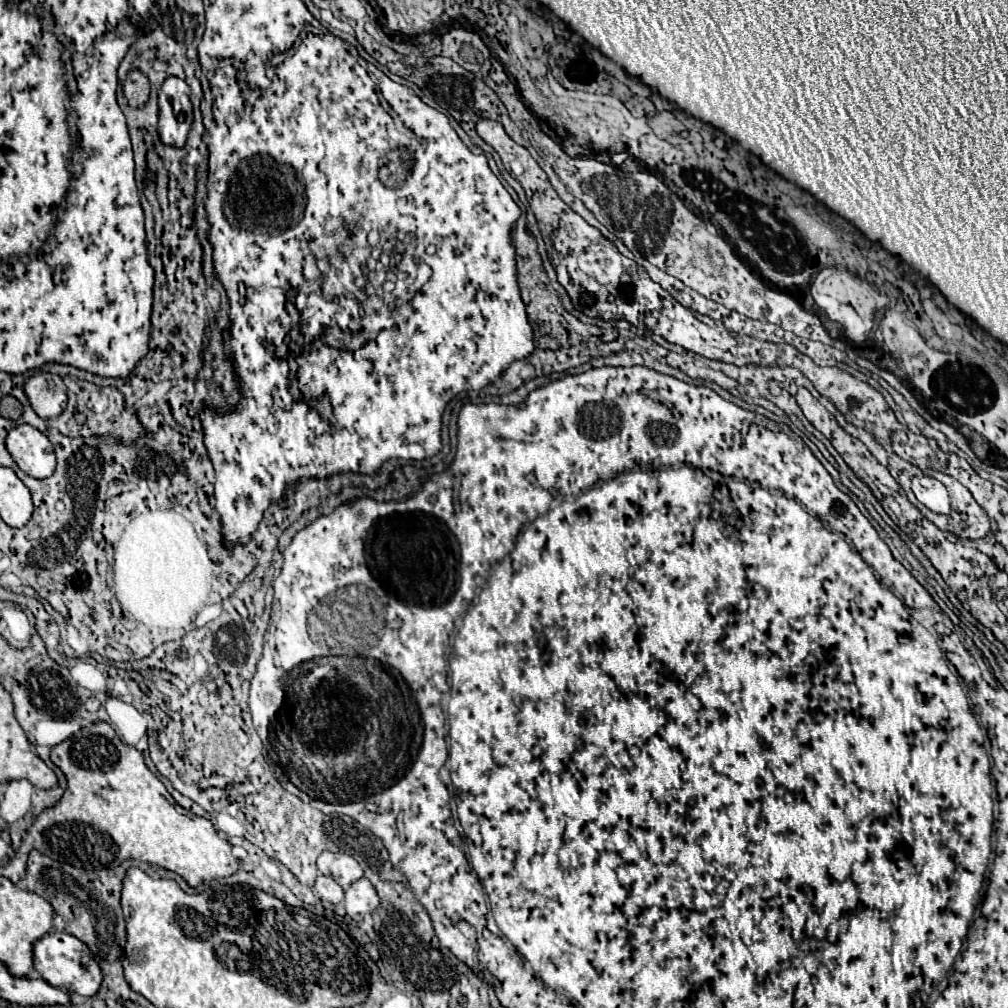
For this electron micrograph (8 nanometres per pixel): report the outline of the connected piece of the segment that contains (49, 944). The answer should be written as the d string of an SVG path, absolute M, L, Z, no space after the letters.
M51 931L41 939L37 939L33 945L33 963L35 963L35 971L39 971L49 985L57 989L65 989L69 993L93 997L101 985L101 969L97 961L93 957L89 959L87 945L69 933Z

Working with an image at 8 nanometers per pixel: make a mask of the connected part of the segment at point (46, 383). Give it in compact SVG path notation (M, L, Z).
M35 373L25 381L25 395L33 407L33 411L41 419L57 417L65 405L65 383L59 375L53 373Z

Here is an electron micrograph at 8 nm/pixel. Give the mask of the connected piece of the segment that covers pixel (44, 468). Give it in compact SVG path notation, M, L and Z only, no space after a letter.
M17 425L5 439L9 455L21 471L35 479L45 479L55 471L55 453L51 441L31 425Z

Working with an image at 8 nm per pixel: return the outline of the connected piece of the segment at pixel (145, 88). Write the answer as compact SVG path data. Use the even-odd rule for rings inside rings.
M129 69L125 83L123 83L123 93L129 101L131 107L139 107L149 99L149 79L145 73L139 69Z

